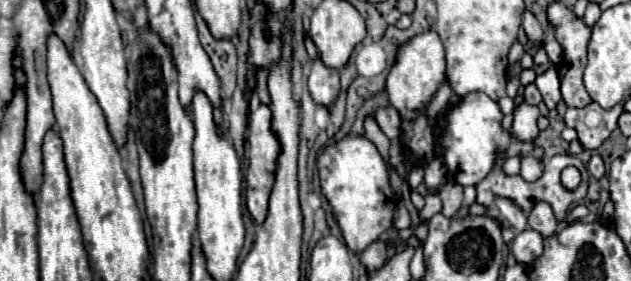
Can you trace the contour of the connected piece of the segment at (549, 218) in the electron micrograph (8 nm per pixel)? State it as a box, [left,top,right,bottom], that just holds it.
[529,203,557,237]

